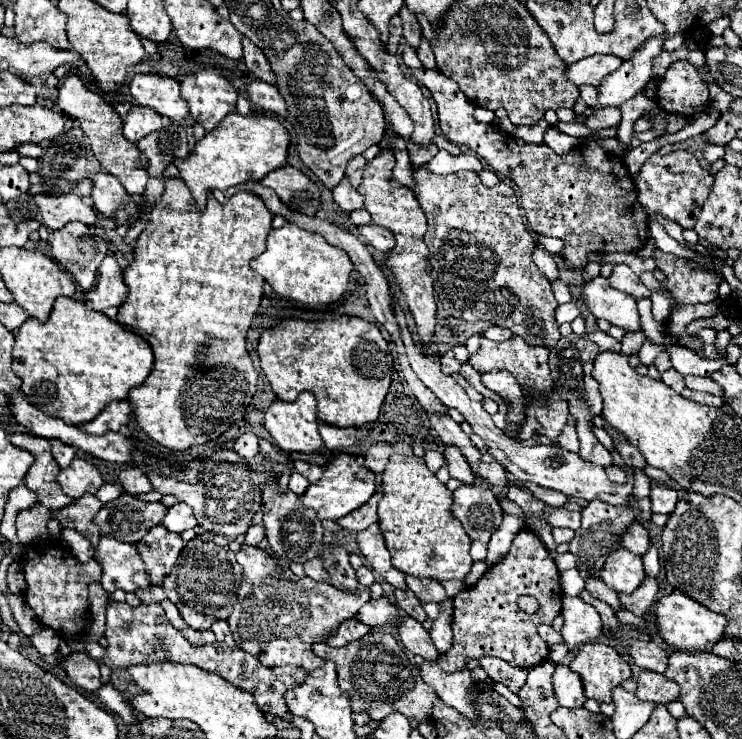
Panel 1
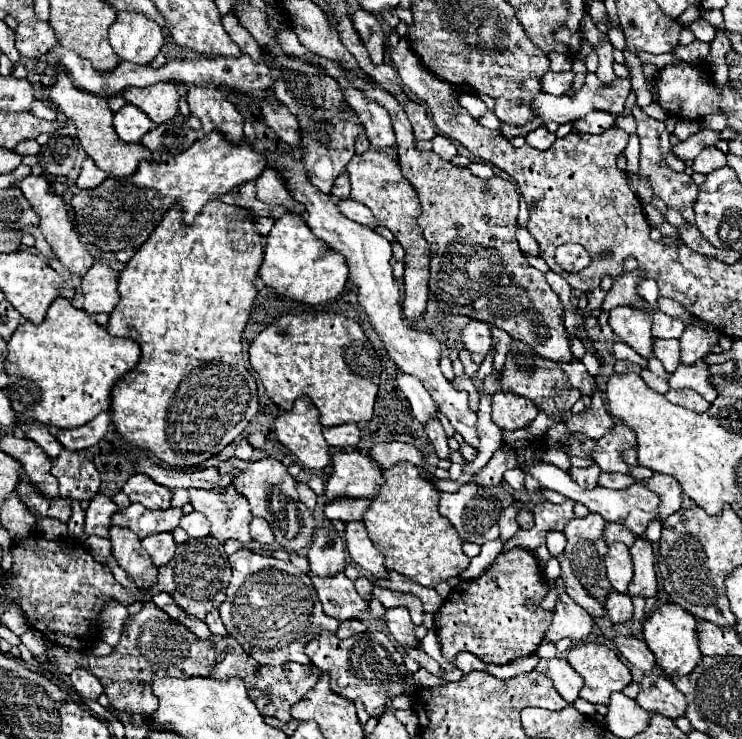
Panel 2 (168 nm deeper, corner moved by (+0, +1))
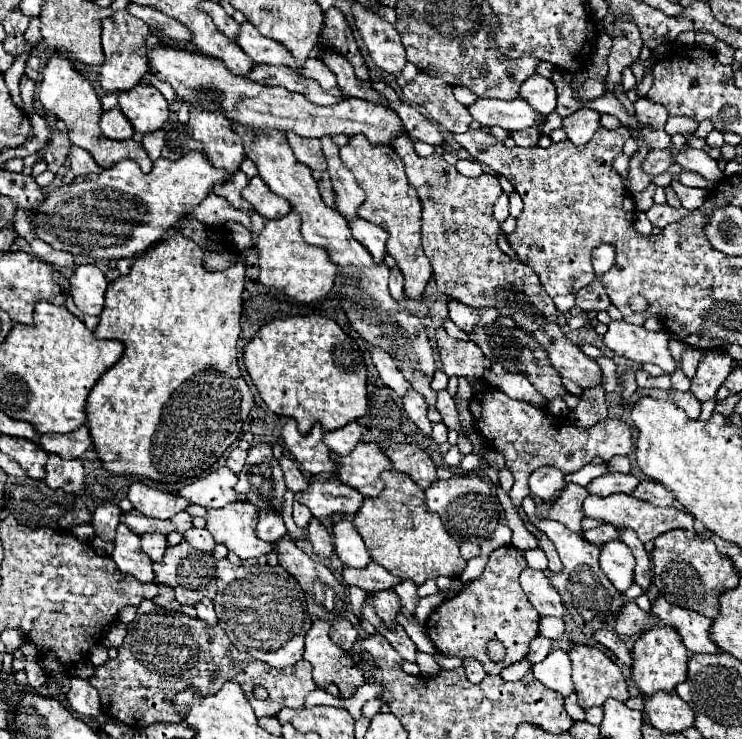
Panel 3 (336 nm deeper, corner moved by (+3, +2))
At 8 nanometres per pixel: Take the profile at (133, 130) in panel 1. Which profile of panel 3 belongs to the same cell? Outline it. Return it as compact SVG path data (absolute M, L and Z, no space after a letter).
M119 108L103 112L103 116L99 120L99 128L109 140L127 140L127 138L133 138L133 134L135 134L133 126L121 114Z

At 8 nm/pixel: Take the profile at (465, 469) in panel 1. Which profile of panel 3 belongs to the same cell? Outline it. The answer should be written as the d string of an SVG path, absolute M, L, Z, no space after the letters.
M409 388L403 396L403 408L409 414L409 418L419 426L419 430L429 436L431 434L431 422L427 418L425 398L421 398L421 394L417 394L417 390Z

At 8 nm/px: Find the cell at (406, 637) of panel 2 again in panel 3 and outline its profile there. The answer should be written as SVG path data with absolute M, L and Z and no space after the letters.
M385 590L385 592L375 592L373 594L373 606L377 610L377 616L383 620L387 628L395 626L395 614L399 612L399 598L395 590Z

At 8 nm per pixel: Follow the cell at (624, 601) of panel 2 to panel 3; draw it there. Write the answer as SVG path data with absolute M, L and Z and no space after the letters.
M627 602L621 610L621 614L617 616L617 624L615 624L615 632L619 636L635 636L635 634L643 634L651 628L655 628L659 624L657 618L653 618L649 612L639 610L639 606L635 602Z

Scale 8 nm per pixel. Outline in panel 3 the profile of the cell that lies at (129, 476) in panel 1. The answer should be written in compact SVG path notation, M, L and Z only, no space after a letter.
M141 482L131 484L129 496L135 510L139 510L145 516L159 518L159 520L169 520L173 514L187 510L191 504L189 500L177 496L177 494L165 494L161 490L153 490Z

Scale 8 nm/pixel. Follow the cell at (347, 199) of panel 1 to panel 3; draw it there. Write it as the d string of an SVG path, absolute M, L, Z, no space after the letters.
M363 218L351 220L349 222L351 234L353 238L357 238L357 242L361 242L369 254L373 254L375 262L383 262L387 250L385 250L385 242L387 242L387 232L381 226L375 226Z

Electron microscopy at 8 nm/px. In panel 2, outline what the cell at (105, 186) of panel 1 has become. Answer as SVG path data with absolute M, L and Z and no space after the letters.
M88 157L84 159L84 165L82 165L82 171L80 171L80 177L76 179L76 185L80 191L86 191L86 189L92 189L92 187L98 187L108 175L96 167L96 163Z

